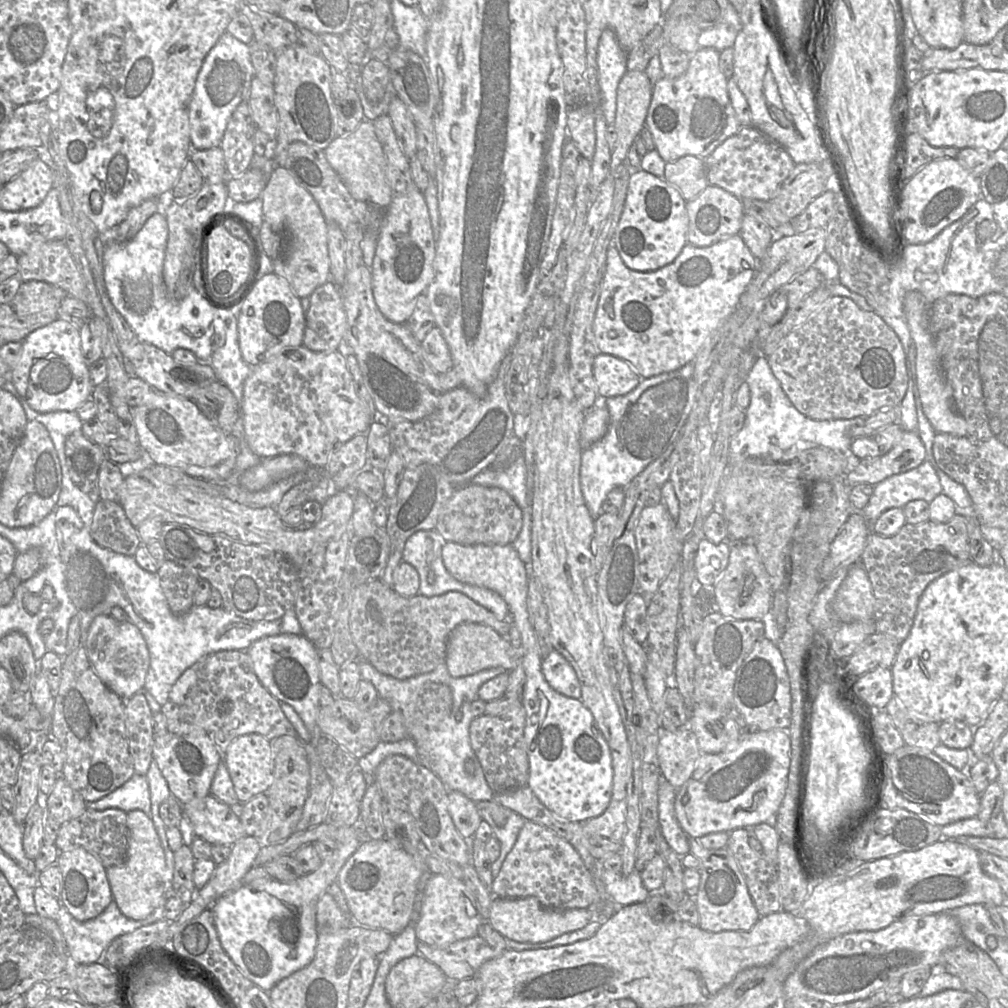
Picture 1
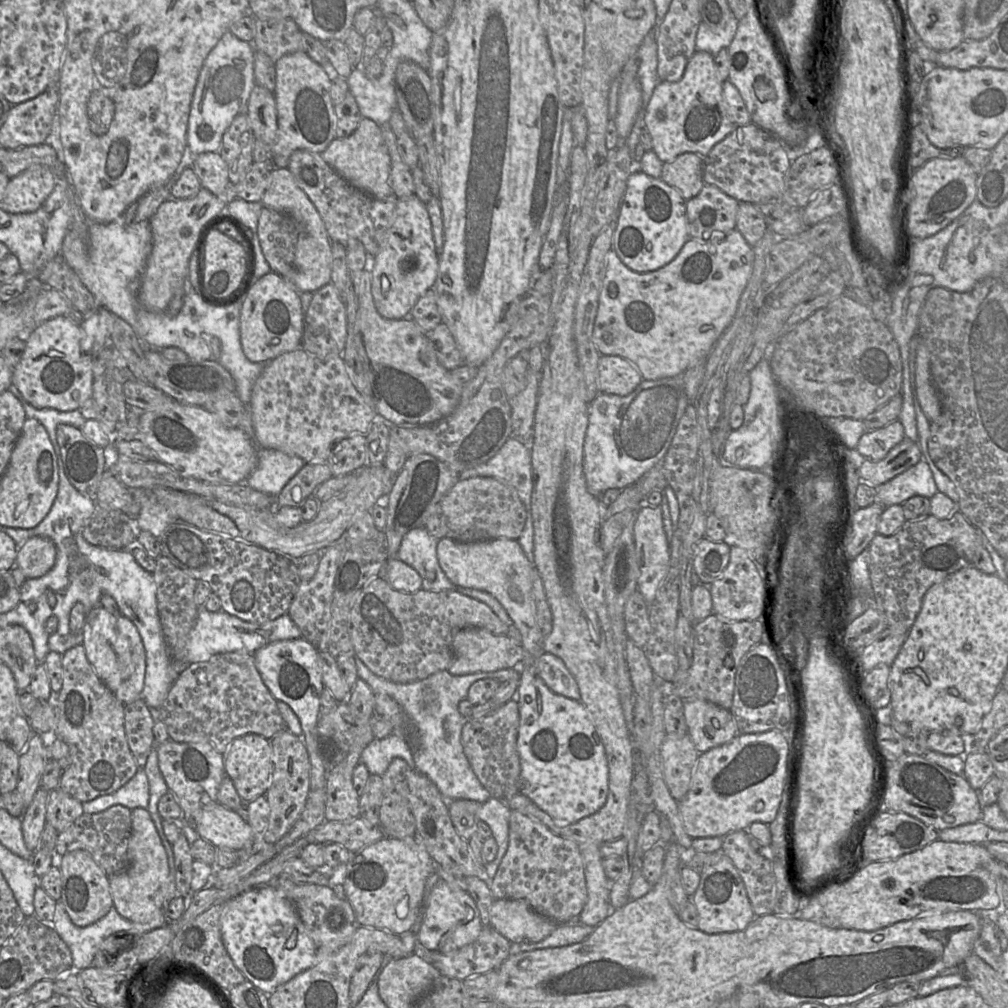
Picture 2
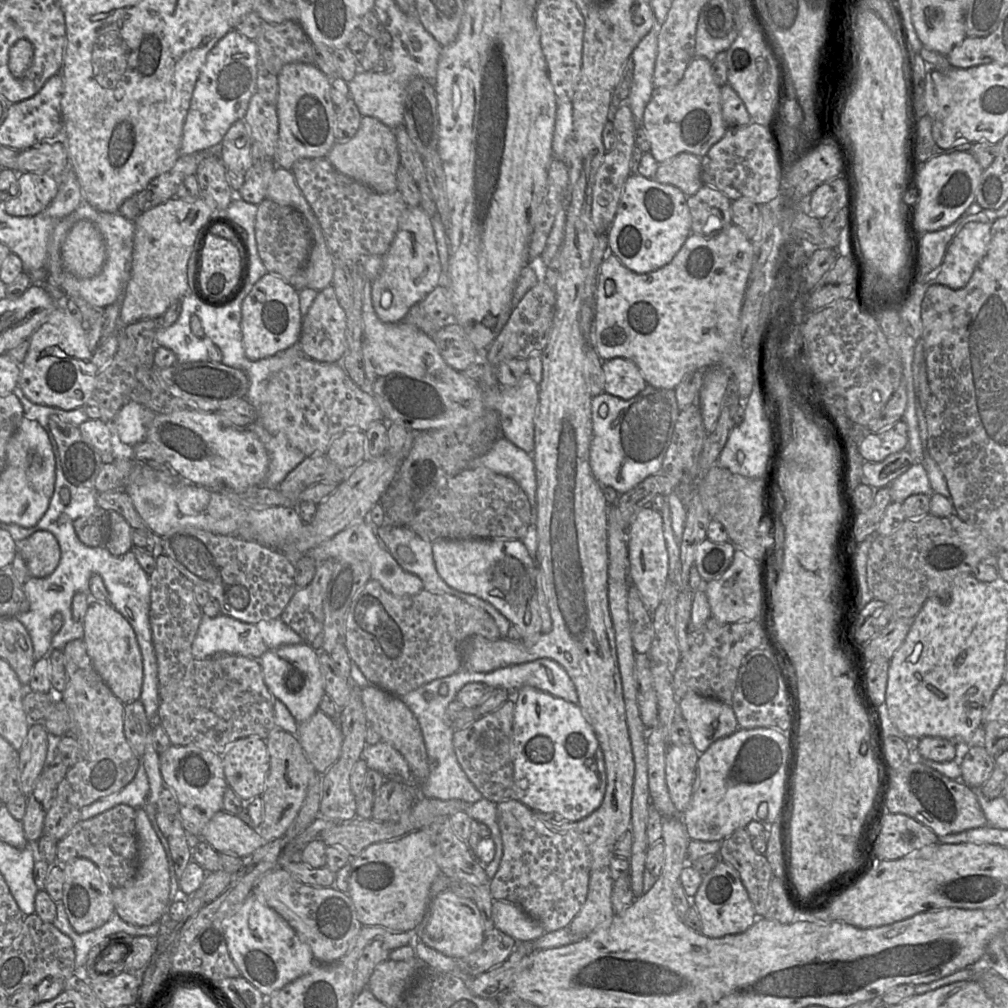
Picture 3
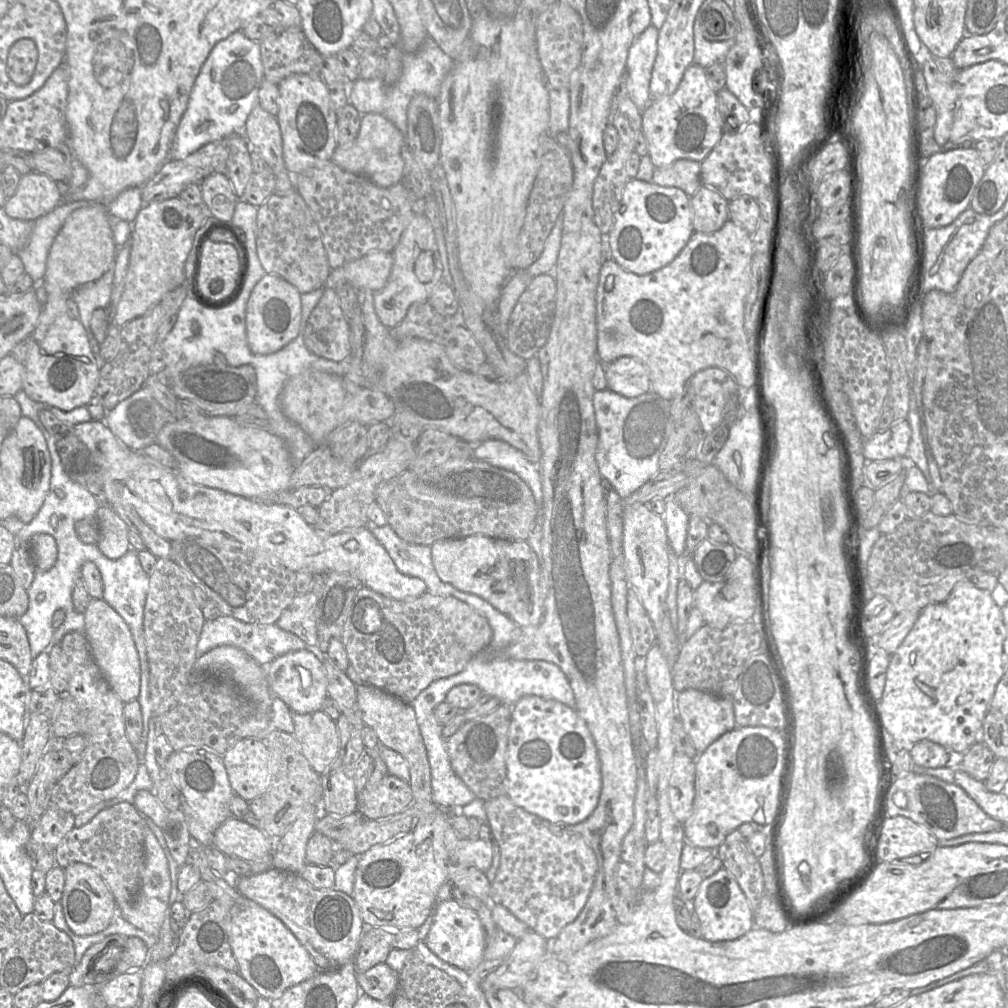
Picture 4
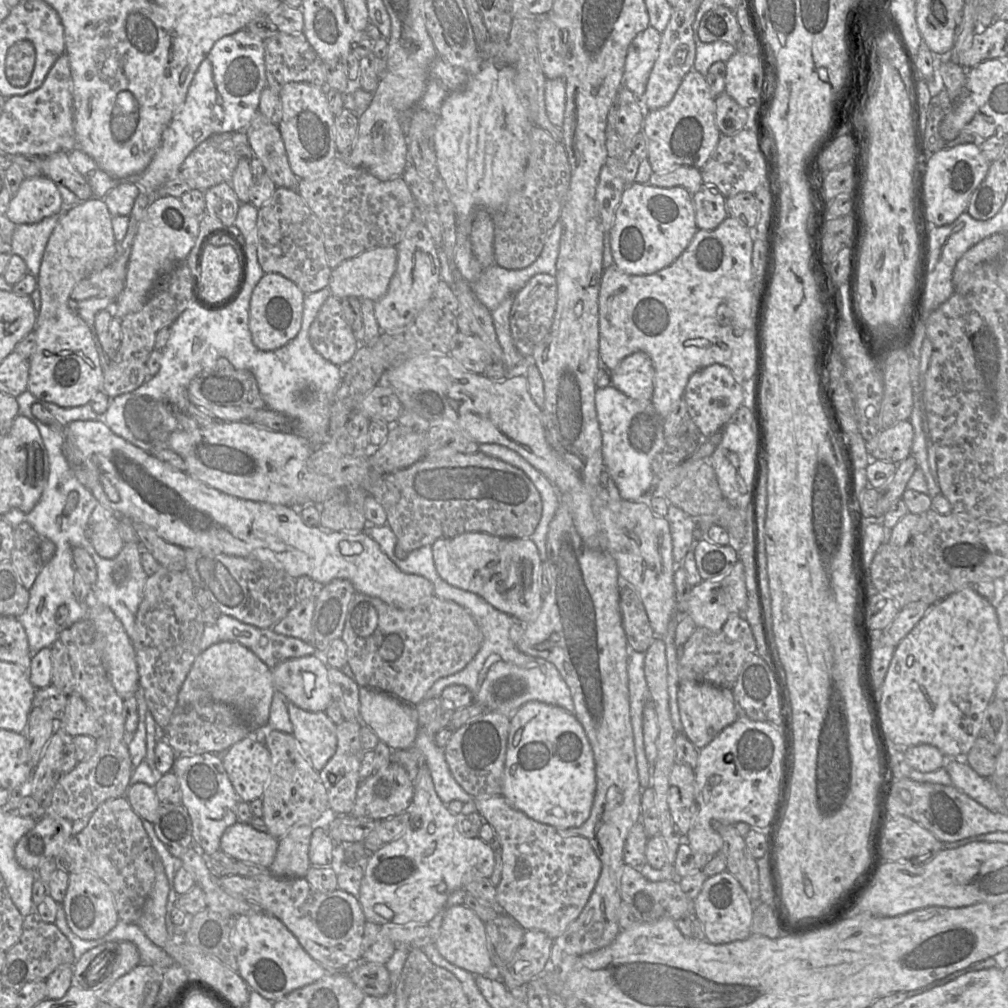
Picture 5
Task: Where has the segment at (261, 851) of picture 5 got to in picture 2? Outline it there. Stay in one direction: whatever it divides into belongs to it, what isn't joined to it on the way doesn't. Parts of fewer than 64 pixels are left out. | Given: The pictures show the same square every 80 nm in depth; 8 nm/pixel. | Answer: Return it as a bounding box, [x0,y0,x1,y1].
[195,802,258,851]

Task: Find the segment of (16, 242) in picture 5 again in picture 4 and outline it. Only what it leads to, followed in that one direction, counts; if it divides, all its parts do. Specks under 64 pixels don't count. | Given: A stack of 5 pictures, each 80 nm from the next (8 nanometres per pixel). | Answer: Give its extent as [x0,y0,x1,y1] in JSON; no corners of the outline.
[16,201,95,283]

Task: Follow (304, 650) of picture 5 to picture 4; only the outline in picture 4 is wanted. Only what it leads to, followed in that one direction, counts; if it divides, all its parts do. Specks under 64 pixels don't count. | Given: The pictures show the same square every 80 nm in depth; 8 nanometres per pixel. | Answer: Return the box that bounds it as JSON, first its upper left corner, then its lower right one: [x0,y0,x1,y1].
[197,615,308,666]

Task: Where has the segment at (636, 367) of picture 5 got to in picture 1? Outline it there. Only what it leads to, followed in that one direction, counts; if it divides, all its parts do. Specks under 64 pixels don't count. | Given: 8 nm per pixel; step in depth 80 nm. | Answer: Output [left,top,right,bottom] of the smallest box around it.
[593,353,641,400]

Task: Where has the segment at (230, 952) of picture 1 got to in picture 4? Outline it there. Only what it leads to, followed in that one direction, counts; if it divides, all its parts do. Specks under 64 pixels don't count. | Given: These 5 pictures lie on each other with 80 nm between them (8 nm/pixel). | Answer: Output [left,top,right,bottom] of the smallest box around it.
[230,902,322,999]

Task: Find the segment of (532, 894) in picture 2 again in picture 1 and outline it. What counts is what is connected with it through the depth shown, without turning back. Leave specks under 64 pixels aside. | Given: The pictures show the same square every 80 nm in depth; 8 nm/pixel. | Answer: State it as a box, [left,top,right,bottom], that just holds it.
[491,820,602,912]

